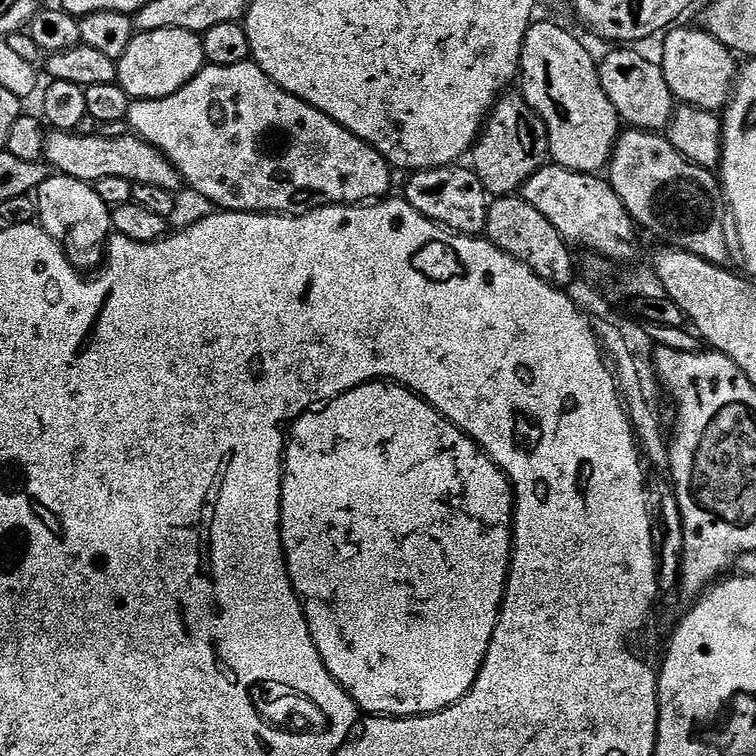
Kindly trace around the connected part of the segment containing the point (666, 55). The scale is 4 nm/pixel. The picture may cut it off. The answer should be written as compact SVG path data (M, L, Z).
M673 27L663 37L664 53L658 56L660 69L664 71L673 97L680 104L689 104L707 112L719 113L728 107L728 102L732 98L734 85L738 79L737 57L709 32L699 27L696 27L697 29L680 27Z

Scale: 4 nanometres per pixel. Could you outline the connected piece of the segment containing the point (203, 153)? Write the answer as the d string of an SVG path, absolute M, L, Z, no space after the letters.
M251 62L238 66L214 66L208 64L182 90L157 100L133 100L128 108L127 127L141 140L152 144L164 157L180 171L180 179L188 184L200 196L205 196L217 209L230 212L262 212L265 214L283 214L285 216L301 216L304 212L312 212L315 208L329 208L335 204L367 204L387 197L393 191L393 167L387 158L378 150L374 150L362 138L358 138L350 130L343 128L337 120L330 118L322 110L299 100L294 94L282 90L260 69Z

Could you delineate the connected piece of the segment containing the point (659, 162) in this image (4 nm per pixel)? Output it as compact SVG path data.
M641 128L621 131L616 139L616 149L606 169L606 179L614 194L622 198L626 210L641 229L657 236L669 248L681 248L712 264L727 265L728 236L724 233L726 212L722 207L722 189L719 179L709 169L691 164L668 140L667 135L643 132Z

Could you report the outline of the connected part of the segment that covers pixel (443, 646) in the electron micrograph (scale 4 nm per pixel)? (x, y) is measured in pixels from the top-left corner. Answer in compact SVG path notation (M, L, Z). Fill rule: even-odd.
M373 380L370 384L351 388L350 391L344 392L341 396L336 396L333 400L327 401L323 406L317 407L315 410L303 412L290 425L284 449L284 481L282 482L282 502L280 503L280 540L284 543L284 560L288 563L288 576L292 580L292 589L296 592L296 597L300 599L301 606L304 607L304 617L312 635L312 641L322 658L322 662L326 666L326 670L344 687L344 693L351 698L353 705L361 713L373 716L387 716L389 718L429 716L454 706L472 689L478 674L482 670L486 654L490 650L490 642L494 638L494 630L500 617L500 607L504 601L504 589L508 587L508 570L512 563L513 523L514 493L512 484L508 480L508 475L459 426L451 424L423 396L416 395L415 392L412 392L402 384Z

